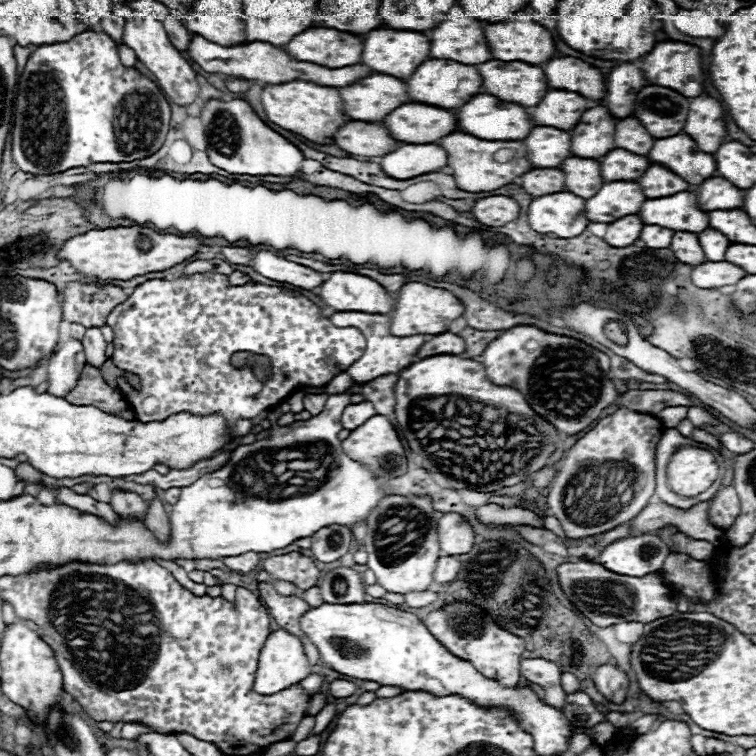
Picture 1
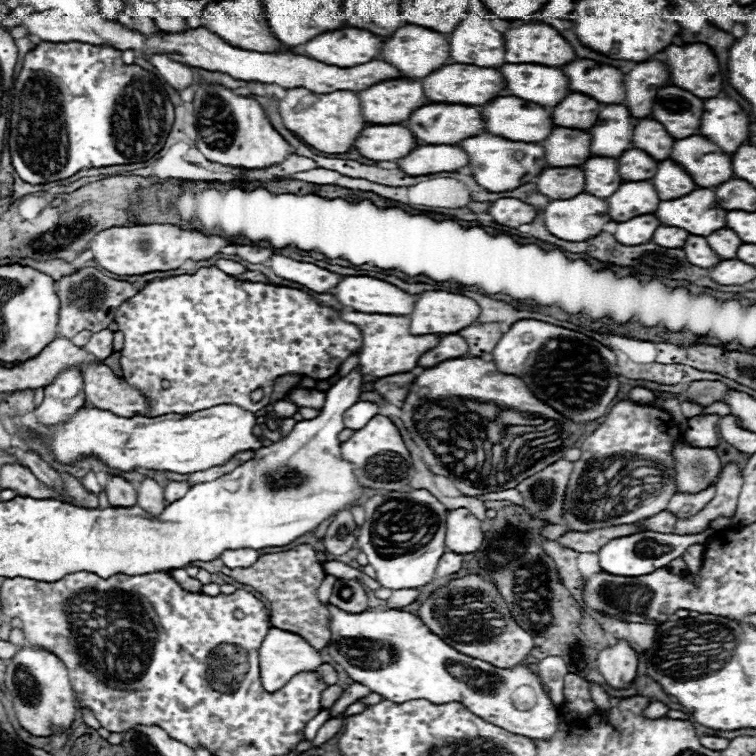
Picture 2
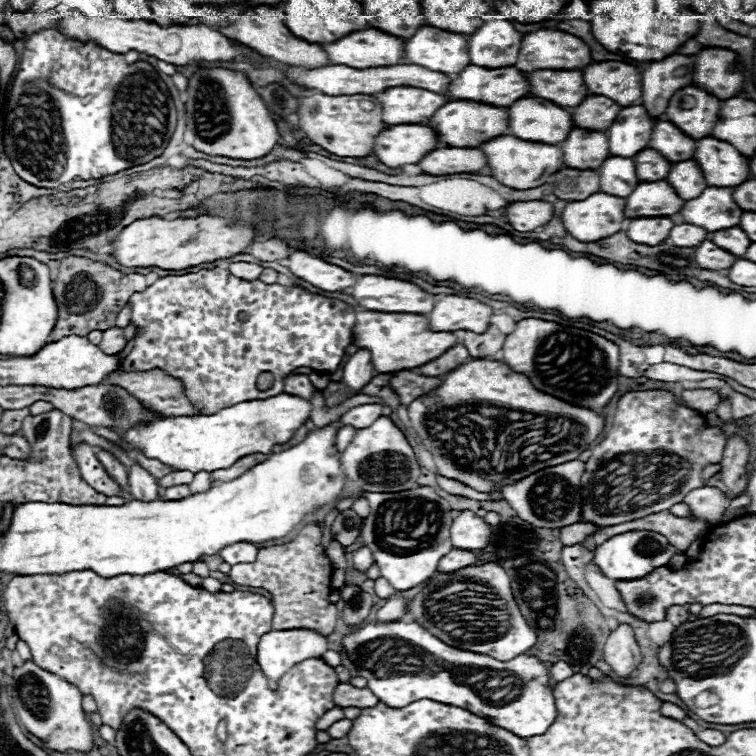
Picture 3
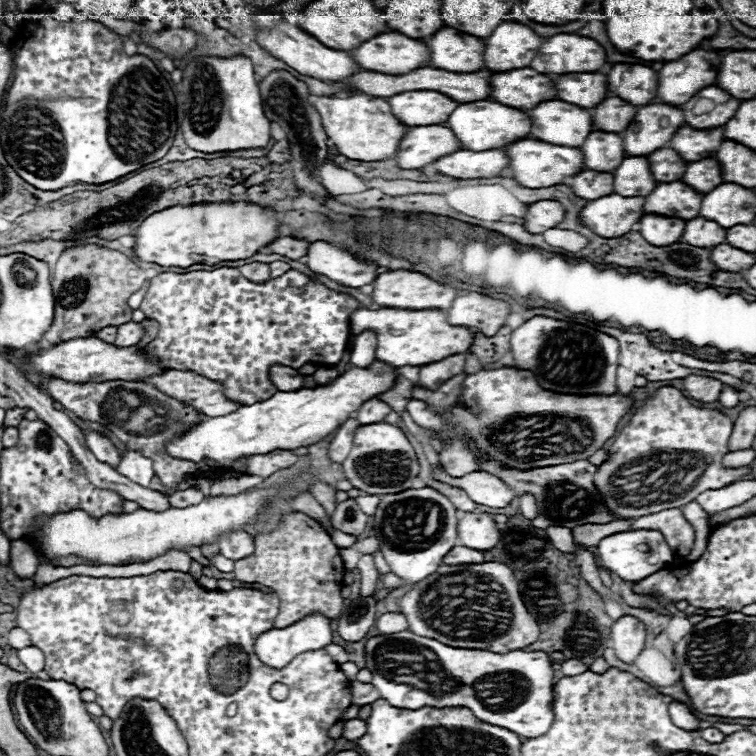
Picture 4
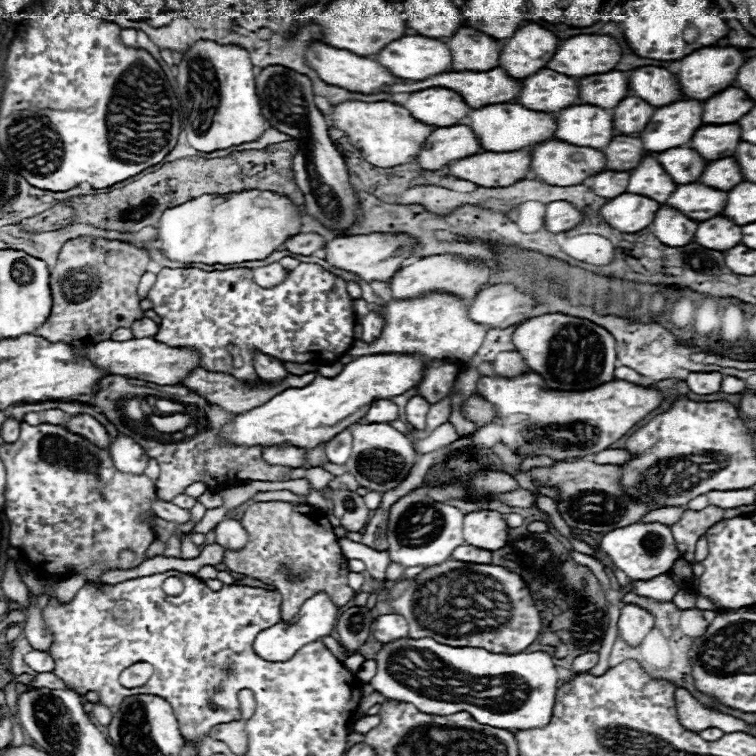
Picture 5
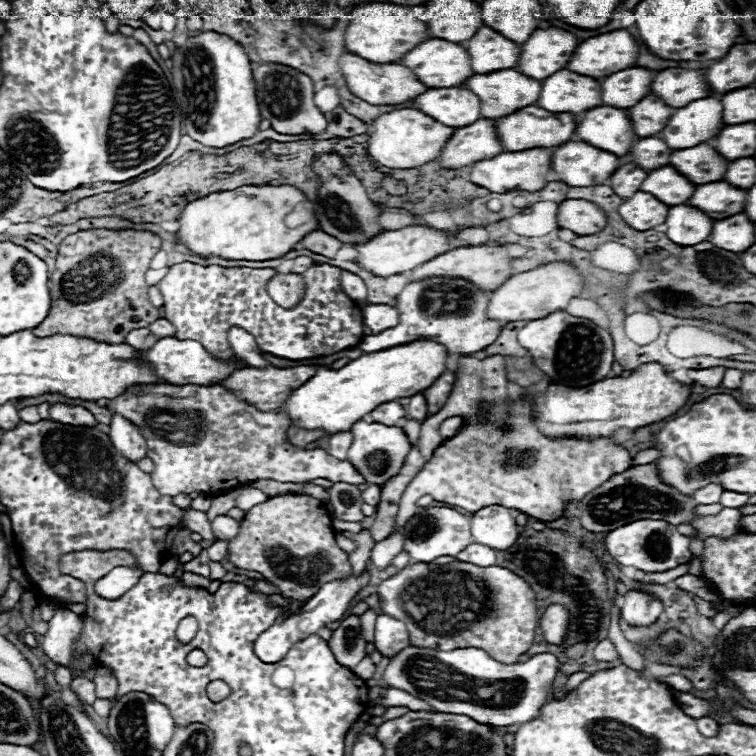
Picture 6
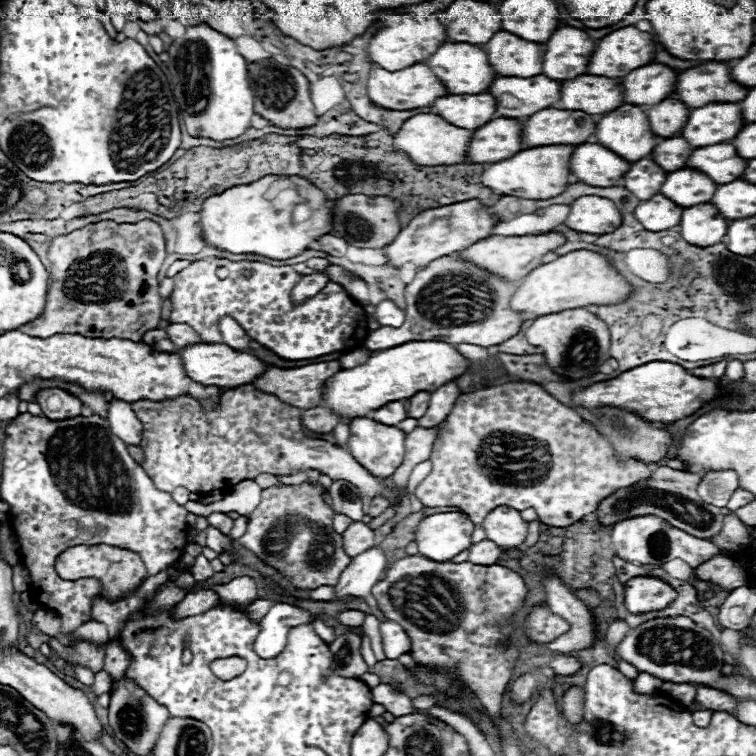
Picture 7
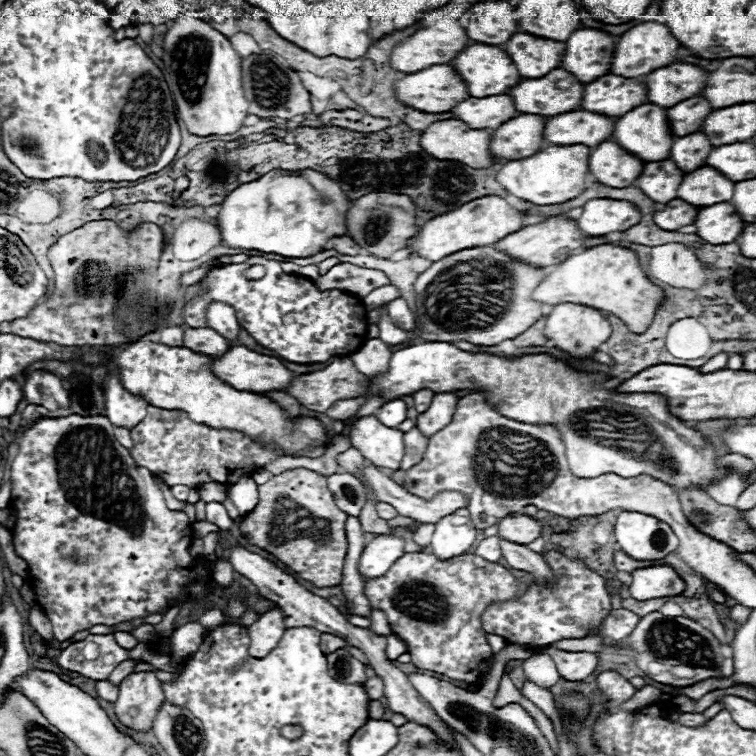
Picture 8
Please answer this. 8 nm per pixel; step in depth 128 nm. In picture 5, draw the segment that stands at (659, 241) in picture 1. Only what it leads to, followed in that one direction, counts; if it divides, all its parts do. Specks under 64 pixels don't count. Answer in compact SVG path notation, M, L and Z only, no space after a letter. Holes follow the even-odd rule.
M716 216L698 224L694 240L708 250L724 252L742 242L742 228L732 220L722 220L722 216Z

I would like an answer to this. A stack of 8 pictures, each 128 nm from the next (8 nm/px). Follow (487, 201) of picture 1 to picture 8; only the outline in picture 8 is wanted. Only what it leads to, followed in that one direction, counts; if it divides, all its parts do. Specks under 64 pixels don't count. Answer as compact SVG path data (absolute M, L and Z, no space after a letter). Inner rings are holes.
M594 198L584 204L584 214L578 218L578 226L586 236L606 236L610 232L624 232L638 224L642 218L638 206L628 200Z

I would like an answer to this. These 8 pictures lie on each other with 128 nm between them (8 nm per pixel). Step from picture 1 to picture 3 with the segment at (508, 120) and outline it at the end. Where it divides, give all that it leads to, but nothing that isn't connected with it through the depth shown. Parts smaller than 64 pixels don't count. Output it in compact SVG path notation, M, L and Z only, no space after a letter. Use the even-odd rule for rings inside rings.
M522 98L506 110L510 114L510 134L520 140L556 146L576 128L566 108L544 98Z

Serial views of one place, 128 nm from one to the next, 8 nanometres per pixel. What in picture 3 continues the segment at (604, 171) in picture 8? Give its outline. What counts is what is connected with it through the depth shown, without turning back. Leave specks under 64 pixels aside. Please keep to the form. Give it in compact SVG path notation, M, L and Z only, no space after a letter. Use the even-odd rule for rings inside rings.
M498 136L486 144L480 146L484 154L488 156L488 166L492 170L492 176L502 182L504 186L516 188L516 190L528 190L536 188L548 182L548 178L564 168L564 156L562 148L552 146L552 144L542 144L542 142L528 142L520 140L516 136Z

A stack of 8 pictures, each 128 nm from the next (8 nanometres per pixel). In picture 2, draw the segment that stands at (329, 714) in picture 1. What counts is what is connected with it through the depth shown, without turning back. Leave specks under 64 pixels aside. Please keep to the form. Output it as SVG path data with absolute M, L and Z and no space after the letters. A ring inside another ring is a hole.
M354 682L352 686L348 686L348 688L344 690L344 696L334 704L334 708L330 708L332 718L338 718L350 704L354 704L356 700L360 700L360 698L364 698L364 696L368 696L368 694L370 694L370 690L368 690L364 684Z

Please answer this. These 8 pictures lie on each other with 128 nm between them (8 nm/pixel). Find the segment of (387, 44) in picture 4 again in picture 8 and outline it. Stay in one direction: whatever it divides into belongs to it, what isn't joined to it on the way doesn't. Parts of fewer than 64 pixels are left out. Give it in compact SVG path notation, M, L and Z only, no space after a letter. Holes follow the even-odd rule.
M472 44L466 50L462 50L450 64L468 84L470 96L494 96L494 92L508 92L512 86L516 86L522 80L512 58L502 48L490 44Z

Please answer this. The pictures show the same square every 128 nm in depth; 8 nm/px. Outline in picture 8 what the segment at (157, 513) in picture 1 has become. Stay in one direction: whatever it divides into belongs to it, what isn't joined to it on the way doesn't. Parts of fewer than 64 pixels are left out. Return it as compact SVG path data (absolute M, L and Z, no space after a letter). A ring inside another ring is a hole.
M116 372L108 374L104 396L106 396L106 416L116 426L132 428L146 416L148 402L142 396L130 394L122 386L120 376Z

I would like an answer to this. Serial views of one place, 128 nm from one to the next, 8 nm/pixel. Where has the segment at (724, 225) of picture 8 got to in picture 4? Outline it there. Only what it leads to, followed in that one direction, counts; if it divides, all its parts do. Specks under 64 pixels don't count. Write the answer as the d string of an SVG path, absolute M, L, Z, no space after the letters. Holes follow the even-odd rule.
M642 216L636 230L654 246L670 246L682 238L684 220L670 220L670 216Z

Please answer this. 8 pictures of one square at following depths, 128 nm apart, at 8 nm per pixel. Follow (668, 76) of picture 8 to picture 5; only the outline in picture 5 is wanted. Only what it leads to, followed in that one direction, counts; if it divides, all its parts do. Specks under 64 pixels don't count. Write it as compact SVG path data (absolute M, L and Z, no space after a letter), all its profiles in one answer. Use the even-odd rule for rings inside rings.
M612 70L606 74L592 74L580 80L580 100L604 110L616 108L626 96L630 96L630 84L626 72Z

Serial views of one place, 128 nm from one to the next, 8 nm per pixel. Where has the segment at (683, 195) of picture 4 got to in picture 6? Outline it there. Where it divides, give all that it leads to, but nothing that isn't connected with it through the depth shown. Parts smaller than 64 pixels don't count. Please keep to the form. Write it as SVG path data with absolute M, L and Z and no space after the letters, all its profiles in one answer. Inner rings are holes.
M710 182L696 186L694 196L688 202L700 208L714 220L736 216L746 206L746 190L736 188L728 182Z

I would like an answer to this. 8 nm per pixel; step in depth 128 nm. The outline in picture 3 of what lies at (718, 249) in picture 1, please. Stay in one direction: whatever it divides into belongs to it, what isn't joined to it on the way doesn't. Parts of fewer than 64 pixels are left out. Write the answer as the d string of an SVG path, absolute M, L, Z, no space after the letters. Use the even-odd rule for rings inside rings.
M726 228L726 232L712 232L708 238L722 250L732 252L734 256L744 256L746 248L750 246L750 240L746 240L746 232L742 232L742 228Z

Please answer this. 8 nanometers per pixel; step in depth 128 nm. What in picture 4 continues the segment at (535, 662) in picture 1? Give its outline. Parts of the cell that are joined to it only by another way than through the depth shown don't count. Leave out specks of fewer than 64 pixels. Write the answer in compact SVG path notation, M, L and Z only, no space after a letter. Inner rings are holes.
M566 660L562 662L562 676L576 676L588 670L588 664L584 664L582 660Z

